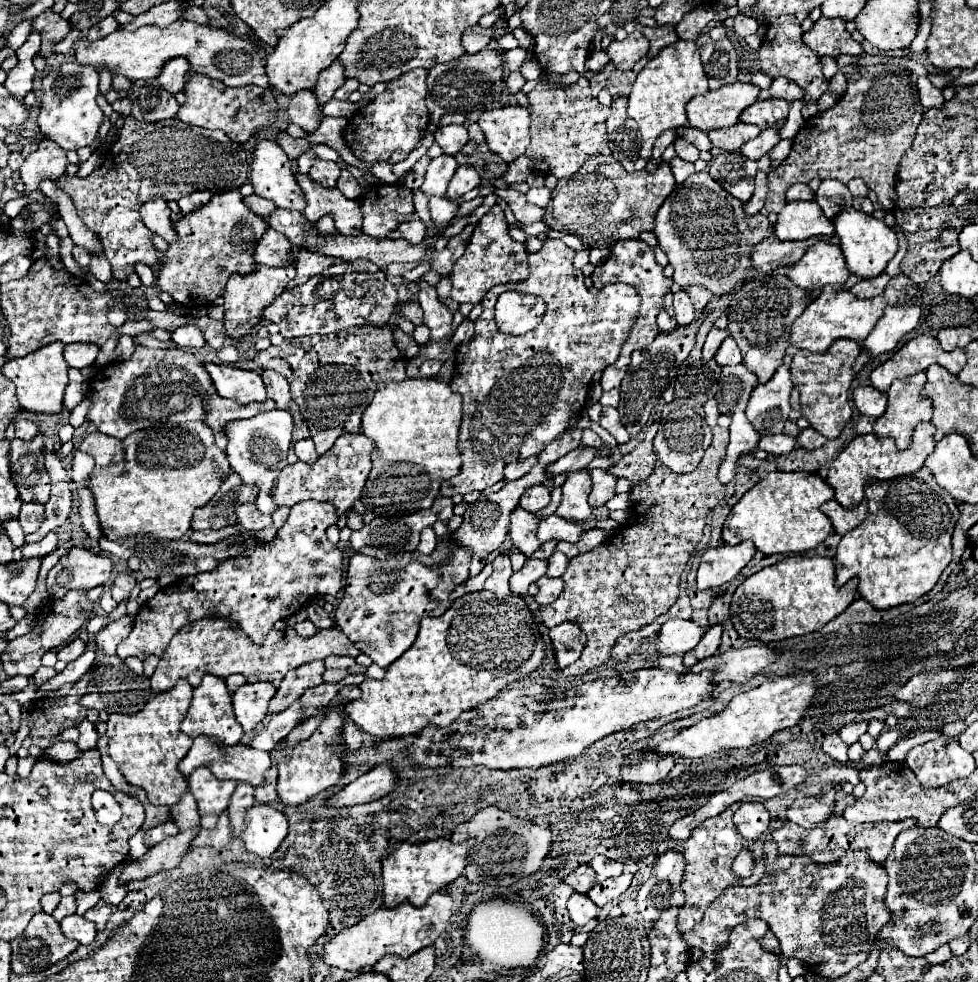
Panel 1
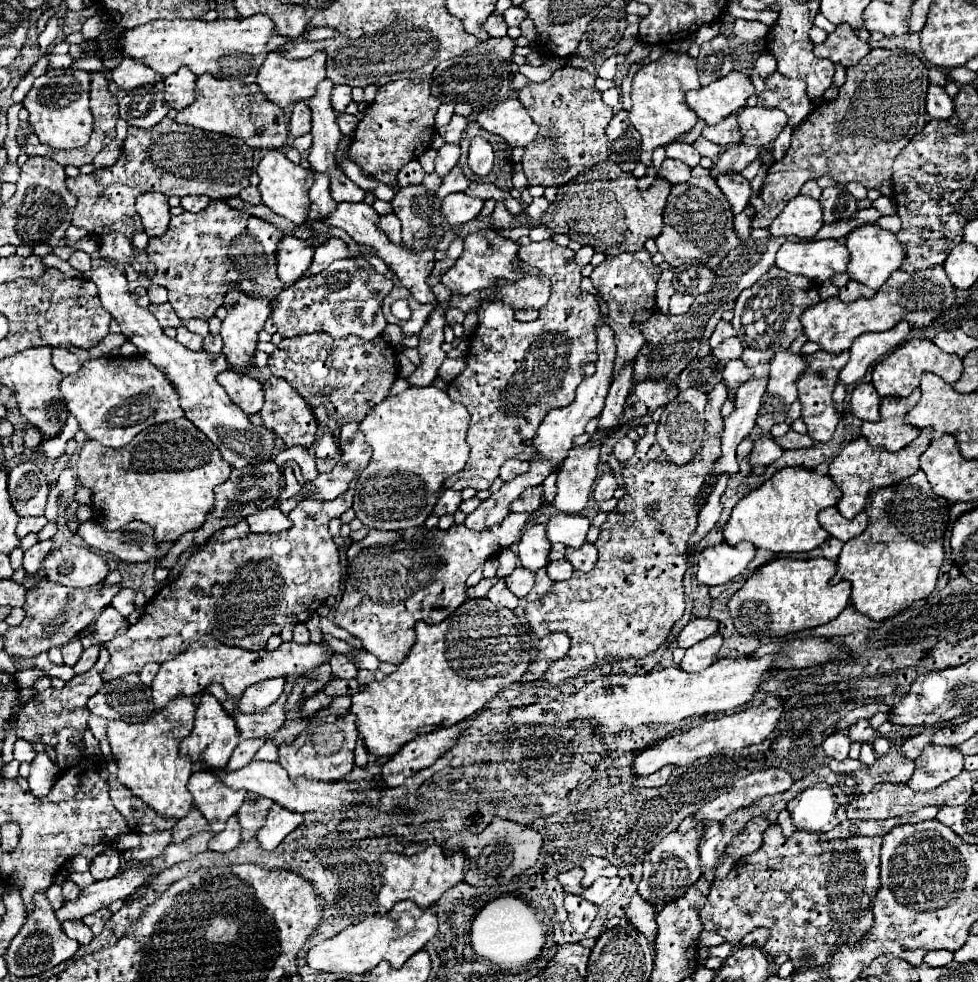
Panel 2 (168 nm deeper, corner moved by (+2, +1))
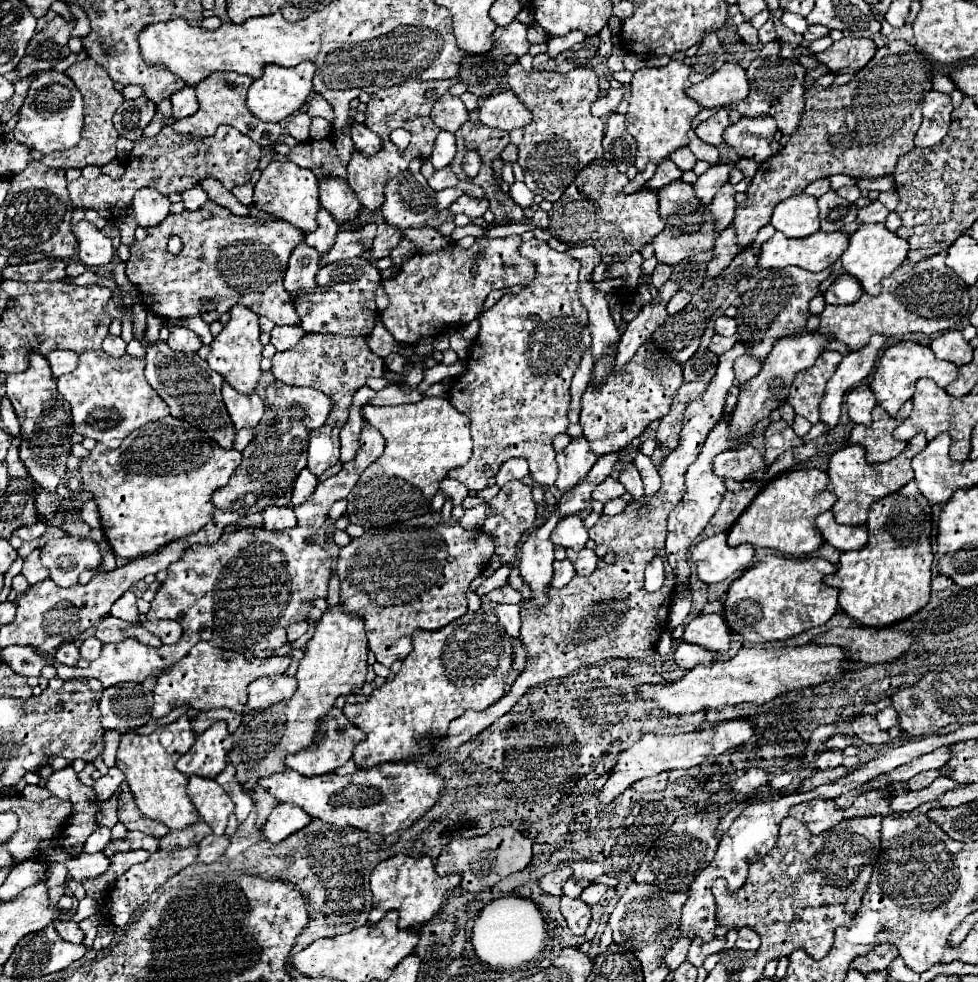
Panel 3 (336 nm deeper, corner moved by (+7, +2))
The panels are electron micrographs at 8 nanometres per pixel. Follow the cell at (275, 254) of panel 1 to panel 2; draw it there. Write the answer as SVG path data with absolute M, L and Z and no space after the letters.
M285 236L279 242L277 272L287 286L295 284L301 276L307 274L311 260L313 260L313 246L305 244L305 240L299 240L295 236Z

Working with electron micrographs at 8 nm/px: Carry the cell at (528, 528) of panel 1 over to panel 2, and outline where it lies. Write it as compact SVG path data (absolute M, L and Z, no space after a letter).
M545 524L527 526L519 540L519 552L517 552L521 566L527 570L547 568L549 552L551 552L551 542L547 540L547 526Z

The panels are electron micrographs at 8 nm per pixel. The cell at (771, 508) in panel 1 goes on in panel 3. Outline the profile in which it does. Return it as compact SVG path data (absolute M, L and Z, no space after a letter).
M798 469L778 475L770 481L746 507L728 531L728 545L750 543L754 547L770 547L788 555L804 555L816 551L824 539L814 523L816 515L832 509L836 495L826 489L828 475L820 469Z

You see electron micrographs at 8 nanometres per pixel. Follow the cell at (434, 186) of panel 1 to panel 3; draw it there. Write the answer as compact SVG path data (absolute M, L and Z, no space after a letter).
M440 131L436 143L434 143L434 153L430 157L434 169L442 169L446 165L450 165L450 161L454 159L456 153L456 143L454 143L454 135Z

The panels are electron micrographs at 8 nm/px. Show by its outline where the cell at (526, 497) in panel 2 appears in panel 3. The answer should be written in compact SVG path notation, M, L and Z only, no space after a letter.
M522 481L506 483L504 487L500 487L498 495L492 501L488 501L486 523L484 523L482 529L494 535L494 539L496 539L496 553L502 557L502 563L504 565L510 565L512 559L516 557L520 539L522 539L522 535L528 529L532 529L534 519L536 519L536 503L532 499L530 487L526 483L522 483Z

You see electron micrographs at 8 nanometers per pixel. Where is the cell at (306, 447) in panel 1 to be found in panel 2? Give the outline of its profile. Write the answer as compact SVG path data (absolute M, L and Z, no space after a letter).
M293 446L293 448L287 448L283 452L277 454L277 458L285 458L285 460L293 460L297 462L299 470L301 470L301 476L305 476L305 480L315 480L319 476L317 468L315 468L315 460L313 456L307 452L307 448L303 446Z

